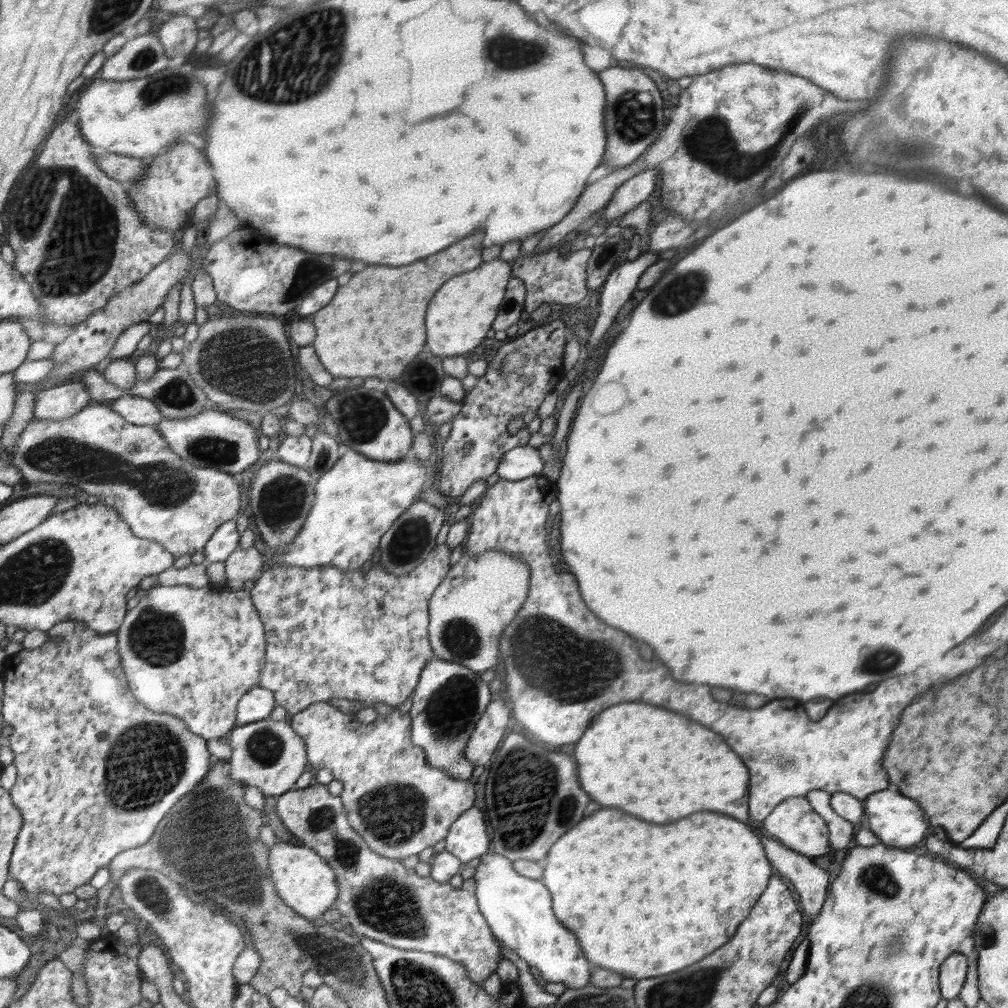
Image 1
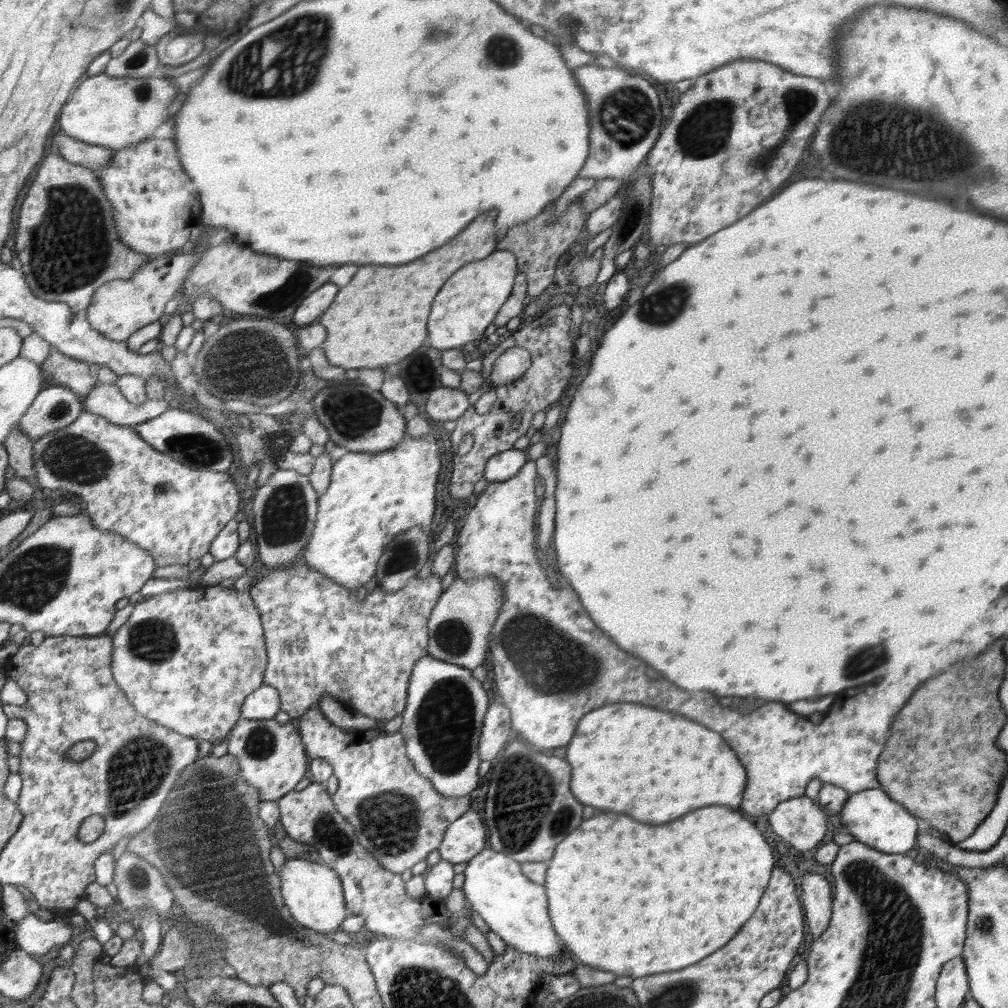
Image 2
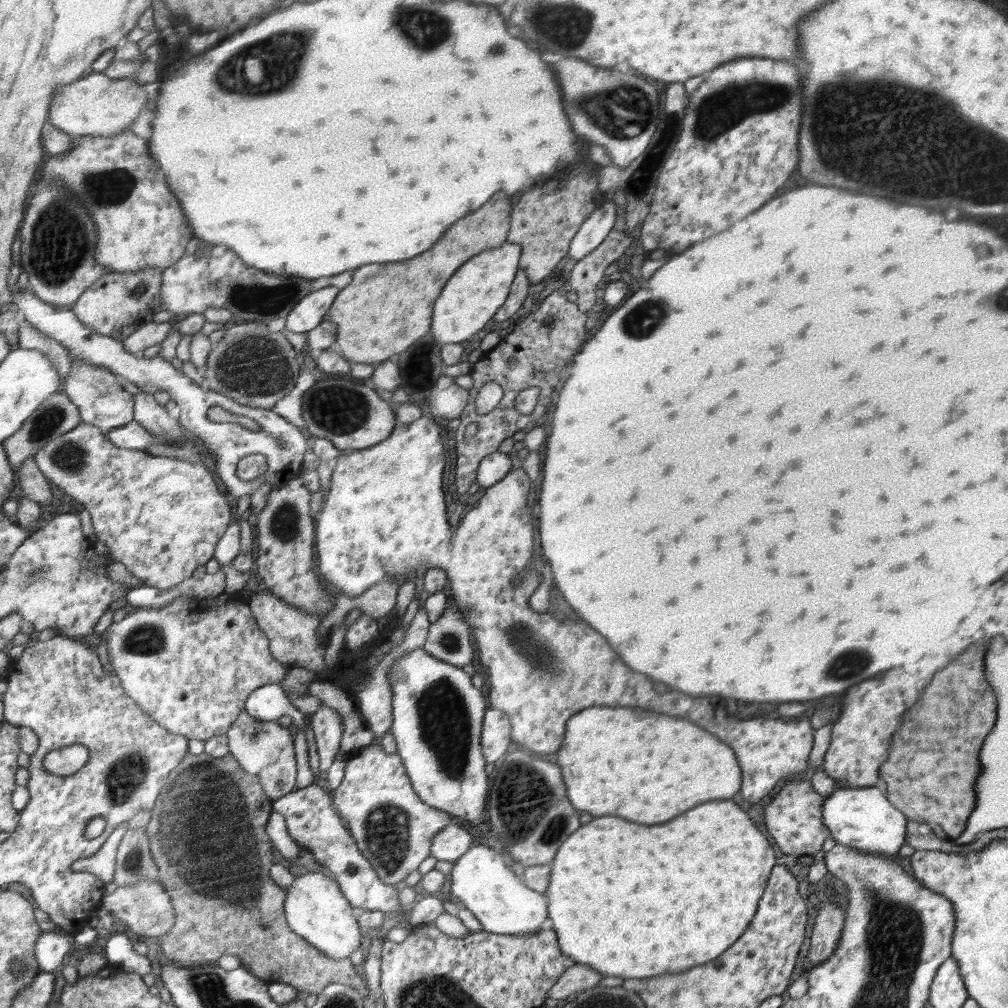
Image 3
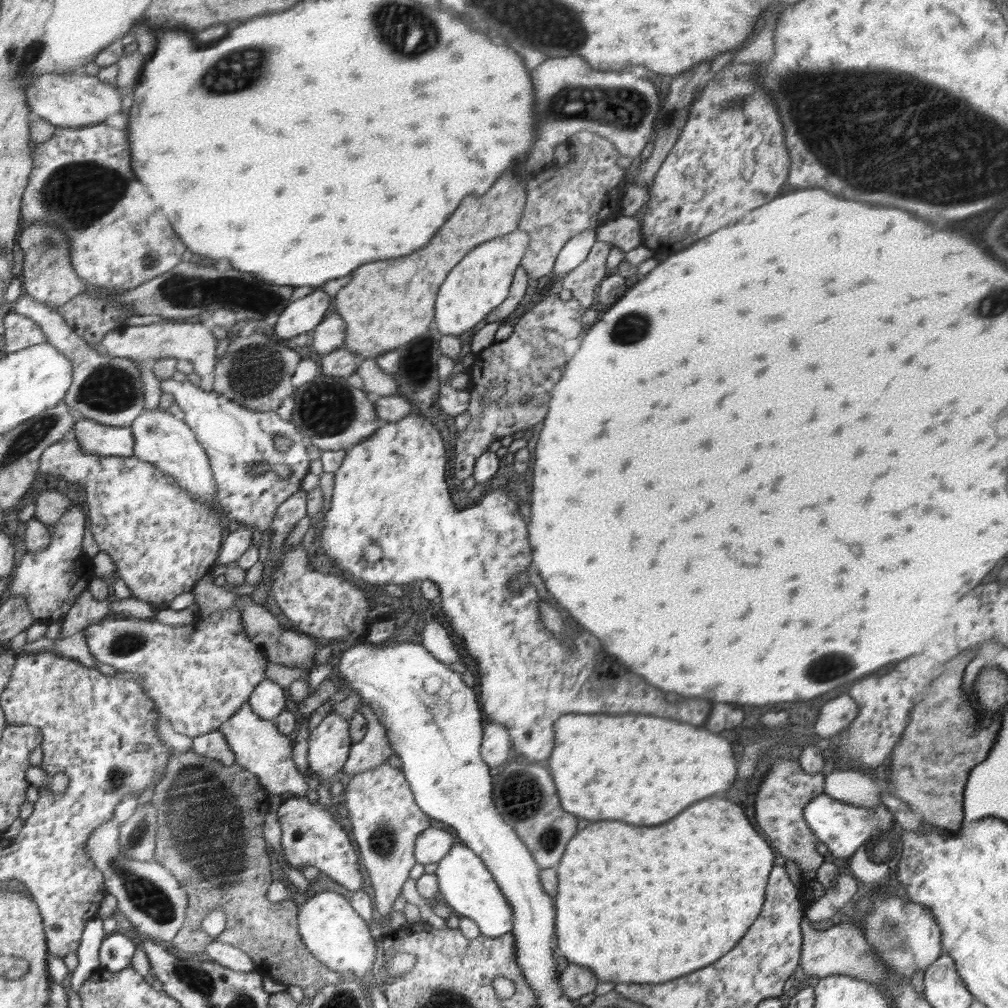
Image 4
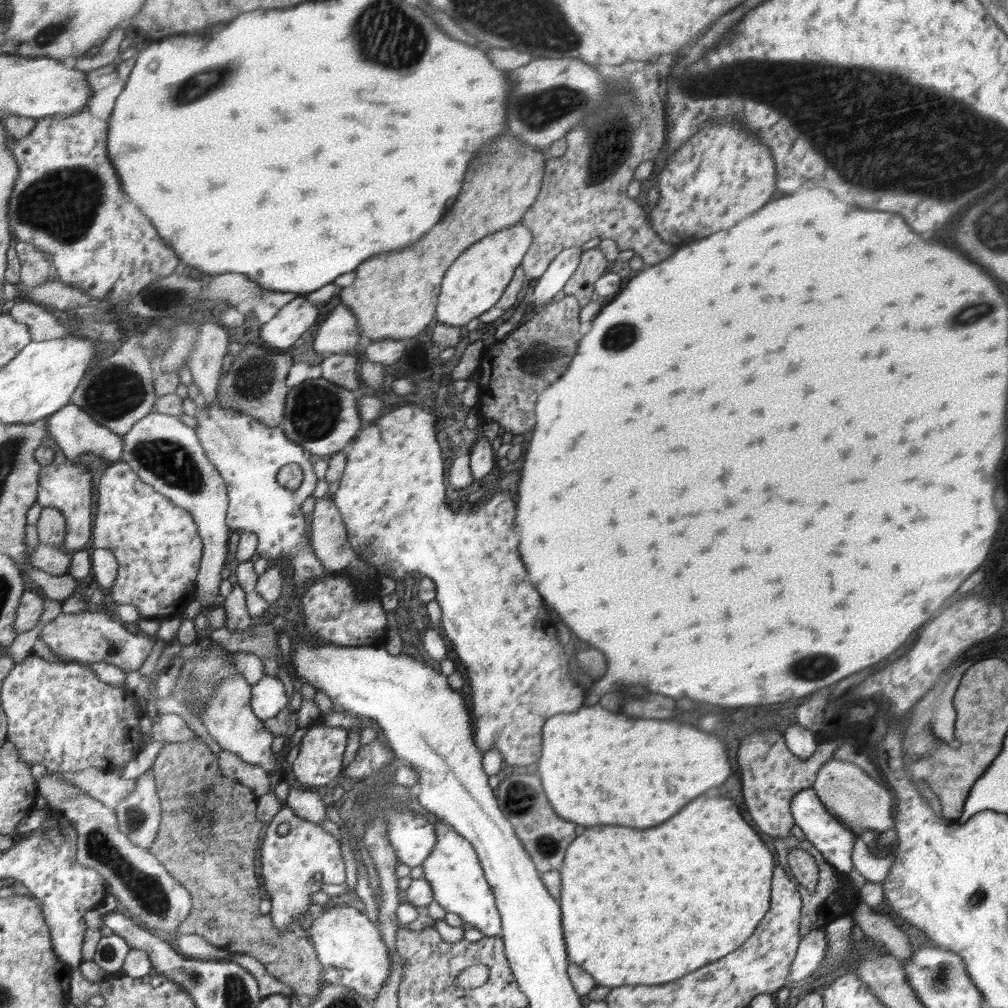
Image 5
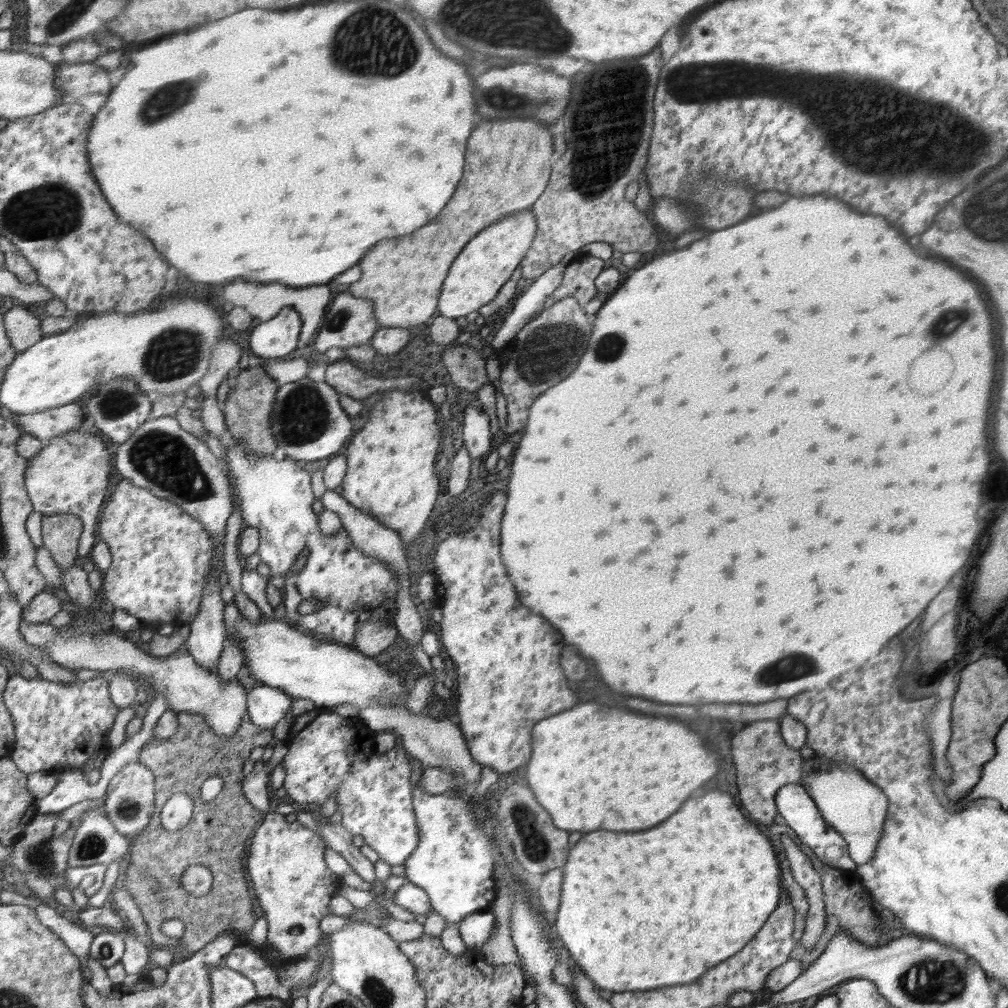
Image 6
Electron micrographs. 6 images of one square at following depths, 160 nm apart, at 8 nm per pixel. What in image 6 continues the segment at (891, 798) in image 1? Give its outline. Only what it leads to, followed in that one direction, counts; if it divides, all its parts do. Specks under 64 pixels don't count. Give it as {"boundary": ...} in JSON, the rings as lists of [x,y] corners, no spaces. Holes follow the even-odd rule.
{"boundary":[[[790,784],[784,786],[784,788],[776,792],[776,808],[778,814],[786,820],[786,824],[794,830],[794,834],[804,842],[804,844],[812,849],[812,852],[818,856],[818,858],[828,866],[838,869],[852,870],[857,868],[857,864],[849,857],[847,851],[846,841],[836,832],[831,829],[826,821],[819,813],[818,807],[810,794],[807,792],[807,788],[802,784]]]}

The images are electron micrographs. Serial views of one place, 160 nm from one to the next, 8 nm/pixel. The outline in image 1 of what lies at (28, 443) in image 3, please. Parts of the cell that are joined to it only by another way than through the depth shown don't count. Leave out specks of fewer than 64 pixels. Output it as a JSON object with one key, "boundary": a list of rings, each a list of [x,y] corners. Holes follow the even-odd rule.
{"boundary":[[[86,382],[54,384],[39,390],[33,417],[37,420],[64,420],[90,404],[91,395]]]}

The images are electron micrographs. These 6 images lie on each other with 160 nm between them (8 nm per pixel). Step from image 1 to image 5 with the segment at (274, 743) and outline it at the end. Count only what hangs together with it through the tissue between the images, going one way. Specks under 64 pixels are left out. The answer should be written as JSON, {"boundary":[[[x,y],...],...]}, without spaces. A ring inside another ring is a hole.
{"boundary":[[[241,674],[230,677],[220,688],[216,688],[216,694],[212,694],[212,700],[207,702],[202,723],[223,750],[237,754],[244,762],[265,768],[266,772],[274,772],[278,770],[278,762],[274,762],[274,754],[270,752],[274,734],[268,731],[265,722],[256,716],[251,701],[249,682]],[[290,789],[290,794],[286,801],[300,818],[310,819],[312,822],[321,822],[327,818],[325,799],[322,792],[316,790],[296,790]]]}

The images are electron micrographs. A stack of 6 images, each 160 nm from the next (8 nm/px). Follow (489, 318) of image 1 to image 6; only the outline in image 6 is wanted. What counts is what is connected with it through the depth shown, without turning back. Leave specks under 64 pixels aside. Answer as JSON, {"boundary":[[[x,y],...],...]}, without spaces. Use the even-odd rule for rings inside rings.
{"boundary":[[[532,209],[512,214],[512,218],[504,218],[504,222],[493,222],[468,244],[468,250],[456,257],[456,266],[452,274],[444,281],[444,298],[440,298],[440,315],[456,319],[474,312],[488,302],[494,300],[503,284],[519,267],[536,235],[536,217]]]}

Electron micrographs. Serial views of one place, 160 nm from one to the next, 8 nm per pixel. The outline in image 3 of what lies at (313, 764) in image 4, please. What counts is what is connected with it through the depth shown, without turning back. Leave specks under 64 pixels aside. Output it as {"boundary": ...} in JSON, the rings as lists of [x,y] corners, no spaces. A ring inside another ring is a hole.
{"boundary":[[[321,705],[310,719],[319,754],[319,770],[326,771],[336,760],[344,726],[333,708]]]}

